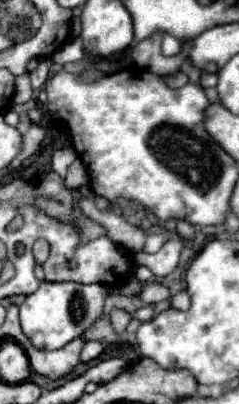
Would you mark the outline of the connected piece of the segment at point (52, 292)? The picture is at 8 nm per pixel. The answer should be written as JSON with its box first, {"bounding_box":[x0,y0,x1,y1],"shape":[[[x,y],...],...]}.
{"bounding_box":[19,283,109,349],"shape":[[[47,283],[27,295],[19,305],[19,321],[27,339],[37,349],[61,349],[69,341],[81,337],[103,315],[103,303],[109,289],[105,285],[81,285],[81,283]]]}

